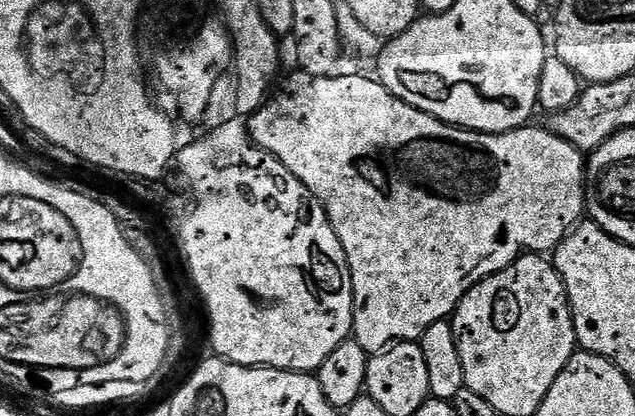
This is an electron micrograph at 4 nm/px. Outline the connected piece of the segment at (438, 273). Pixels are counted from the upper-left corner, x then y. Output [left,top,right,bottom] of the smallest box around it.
[248,71,586,355]

